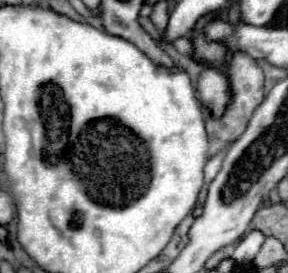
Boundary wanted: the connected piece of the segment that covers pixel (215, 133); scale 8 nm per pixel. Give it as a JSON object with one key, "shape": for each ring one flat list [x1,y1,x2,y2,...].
{"shape":[[234,54,230,62,230,86,232,86,232,102,222,118,208,118,206,130,210,136,210,156,218,154,222,148,226,148,230,142,234,142,248,126,248,120,252,118,252,112,256,110,256,104,264,100,264,76,258,68,256,60,248,54]]}

